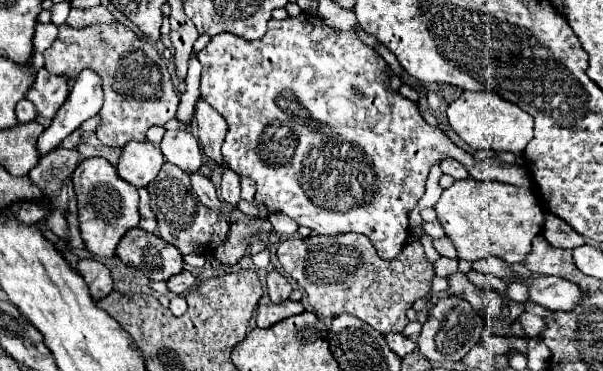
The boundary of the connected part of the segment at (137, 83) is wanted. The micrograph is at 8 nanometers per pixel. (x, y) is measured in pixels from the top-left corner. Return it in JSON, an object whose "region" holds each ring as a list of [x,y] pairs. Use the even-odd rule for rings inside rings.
{"region":[[[121,22],[93,24],[79,30],[63,24],[43,56],[47,72],[65,76],[67,80],[75,80],[87,68],[101,76],[105,102],[99,110],[101,120],[95,134],[105,146],[123,148],[131,140],[145,140],[149,126],[163,126],[175,118],[179,94],[171,84],[165,58]]]}

